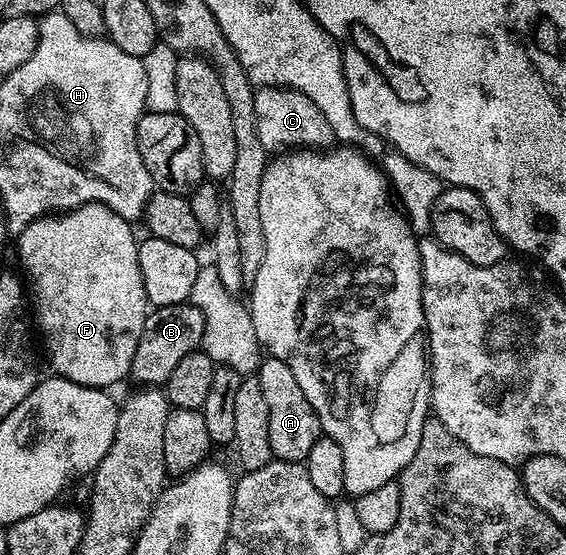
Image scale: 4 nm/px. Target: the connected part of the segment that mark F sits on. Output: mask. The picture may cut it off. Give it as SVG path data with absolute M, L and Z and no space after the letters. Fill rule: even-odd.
M82 204L79 208L59 211L57 214L45 214L31 221L23 232L17 233L18 240L18 260L22 263L22 268L26 271L25 279L28 281L28 292L32 297L32 312L38 315L36 328L42 331L42 336L46 339L46 352L50 355L50 364L55 373L66 380L76 382L85 388L100 388L103 390L113 389L113 384L124 381L130 374L130 363L132 354L136 354L136 346L140 342L140 334L144 330L144 322L148 315L148 301L144 290L144 278L140 278L140 262L138 261L139 237L134 237L131 221L126 220L120 214L113 212L108 206L103 204Z

